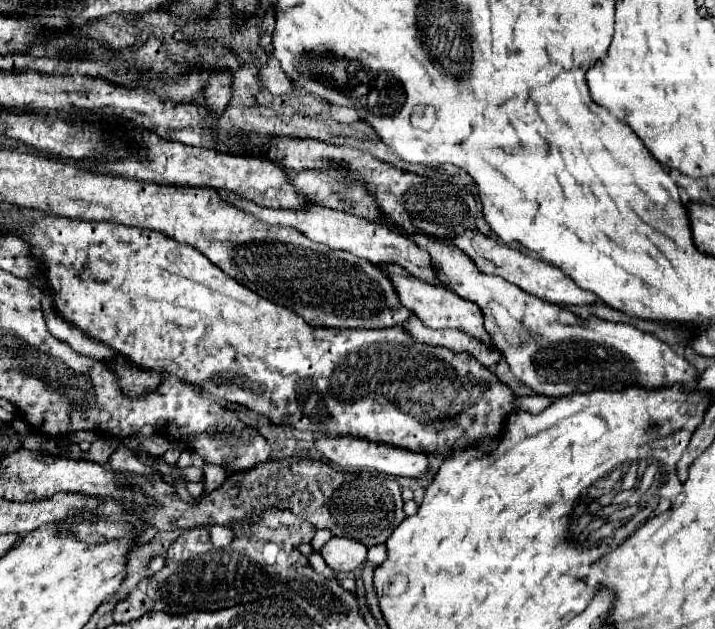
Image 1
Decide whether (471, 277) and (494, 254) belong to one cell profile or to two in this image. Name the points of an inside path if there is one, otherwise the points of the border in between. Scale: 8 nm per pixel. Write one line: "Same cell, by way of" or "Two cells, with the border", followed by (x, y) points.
Two cells, with the border (453, 244), (458, 246), (468, 257), (471, 257), (474, 265), (482, 273), (497, 275), (508, 281), (508, 283), (517, 285), (522, 291), (531, 295)

